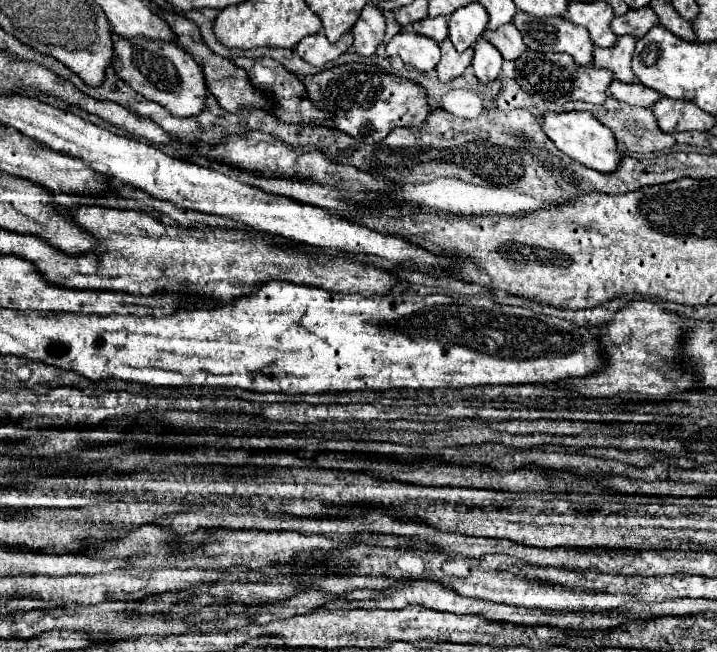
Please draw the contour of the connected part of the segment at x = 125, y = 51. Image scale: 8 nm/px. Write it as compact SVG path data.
M117 34L113 36L113 44L113 68L125 82L129 82L129 86L133 86L133 90L165 106L177 118L197 116L203 112L207 100L207 84L201 66L193 60L191 54L187 54L175 42L147 42L145 38L125 40Z

